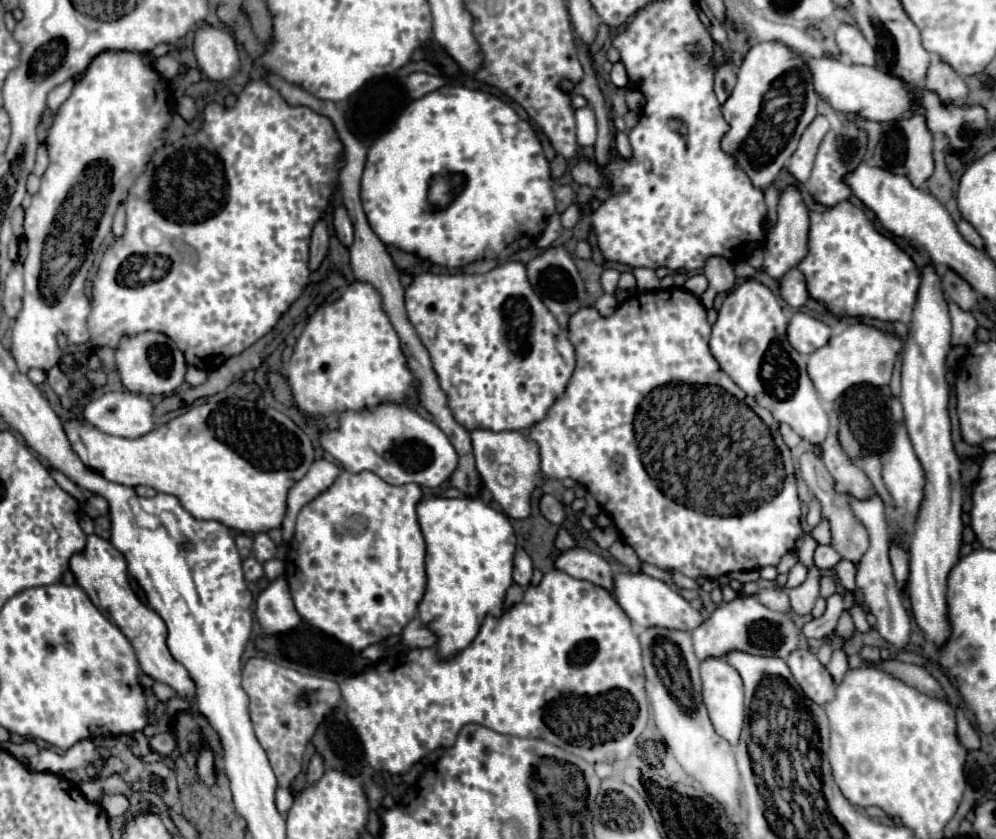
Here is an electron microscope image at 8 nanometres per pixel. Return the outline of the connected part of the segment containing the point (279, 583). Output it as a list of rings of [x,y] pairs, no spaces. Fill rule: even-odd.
[[[278,576],[270,586],[260,592],[256,600],[256,618],[268,634],[288,632],[300,624],[300,614],[294,608],[294,600],[284,576]]]

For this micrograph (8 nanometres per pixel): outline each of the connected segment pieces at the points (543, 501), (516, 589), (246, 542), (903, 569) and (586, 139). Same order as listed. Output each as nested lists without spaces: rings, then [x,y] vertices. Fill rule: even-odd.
[[[544,494],[540,498],[538,506],[540,506],[540,512],[544,514],[546,520],[550,520],[552,524],[562,524],[566,514],[564,514],[564,506],[560,500],[556,500],[552,494]]]
[[[512,584],[510,590],[508,590],[508,594],[506,594],[506,608],[518,604],[522,600],[522,596],[524,596],[524,588],[520,588],[518,584]]]
[[[238,534],[236,536],[236,548],[238,548],[242,558],[248,558],[252,554],[252,538],[246,534]]]
[[[890,544],[890,562],[894,568],[894,576],[898,586],[902,588],[908,580],[908,554],[902,548],[896,548],[896,544]]]
[[[590,106],[576,110],[576,138],[582,148],[594,146],[596,142],[596,116]]]

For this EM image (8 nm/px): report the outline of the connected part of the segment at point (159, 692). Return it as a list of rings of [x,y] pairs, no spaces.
[[[154,682],[152,692],[154,692],[154,696],[156,696],[158,700],[162,700],[162,702],[166,702],[166,700],[170,700],[170,698],[176,696],[176,694],[172,692],[172,688],[168,688],[168,686],[162,684],[162,682]]]

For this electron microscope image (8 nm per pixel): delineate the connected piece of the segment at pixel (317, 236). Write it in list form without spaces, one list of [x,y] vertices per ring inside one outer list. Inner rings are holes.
[[[320,220],[320,222],[316,222],[314,232],[312,232],[308,268],[310,270],[318,270],[320,264],[322,264],[322,260],[326,258],[326,252],[328,252],[328,228],[326,228],[326,222]]]

